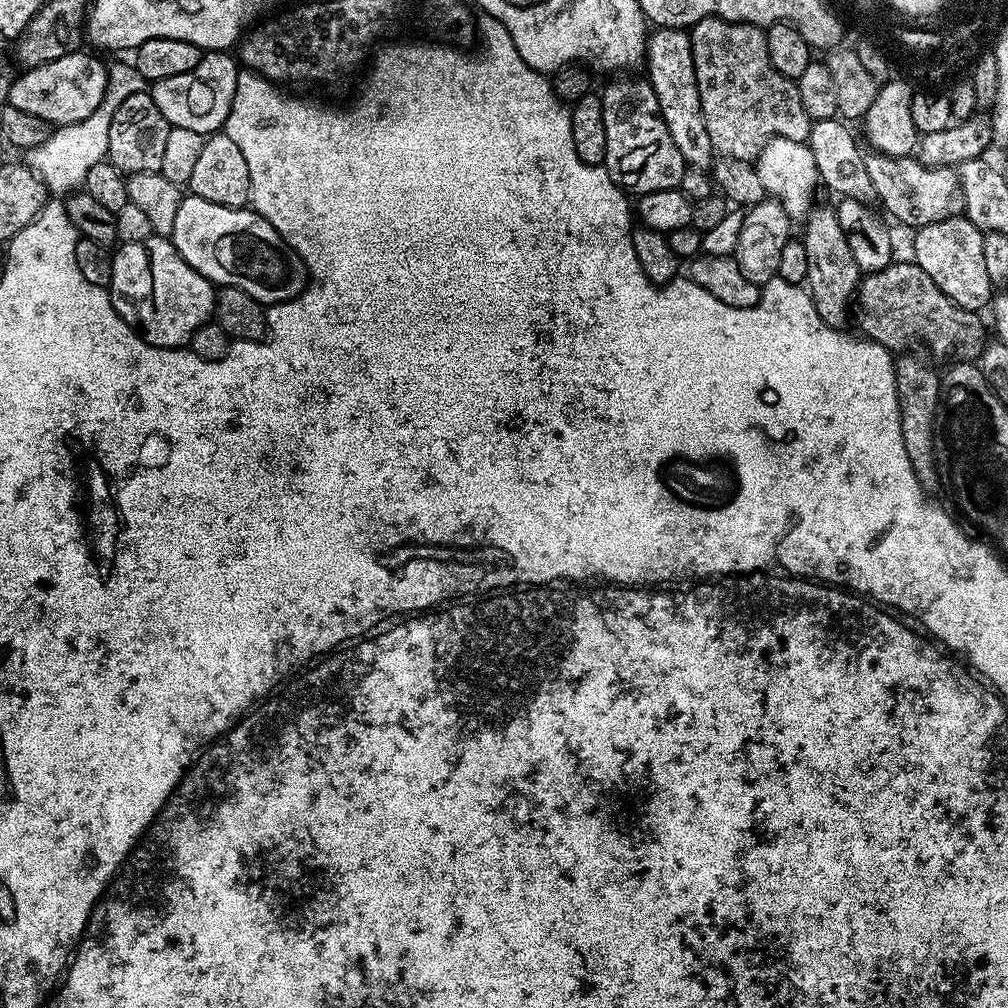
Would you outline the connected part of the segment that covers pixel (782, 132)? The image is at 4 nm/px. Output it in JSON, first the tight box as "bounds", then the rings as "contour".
{"bounds":[690,16,814,161],"contour":[[[707,16],[690,29],[694,50],[694,74],[698,82],[698,94],[702,102],[702,114],[706,118],[706,130],[710,130],[710,142],[721,156],[755,161],[767,140],[776,136],[790,138],[794,142],[808,139],[814,121],[802,110],[802,98],[798,98],[795,80],[787,80],[774,66],[770,66],[770,54],[766,50],[766,32],[755,24],[735,24]]]}

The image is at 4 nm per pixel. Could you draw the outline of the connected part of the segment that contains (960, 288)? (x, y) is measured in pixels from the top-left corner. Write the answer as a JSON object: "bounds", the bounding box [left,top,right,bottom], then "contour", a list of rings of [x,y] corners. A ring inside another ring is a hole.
{"bounds":[911,215,994,313],"contour":[[[963,215],[951,216],[942,222],[930,222],[930,226],[915,229],[912,240],[911,259],[958,306],[979,313],[980,308],[987,309],[991,305],[994,286],[990,282],[990,274],[986,274],[986,258],[982,255],[984,233]]]}

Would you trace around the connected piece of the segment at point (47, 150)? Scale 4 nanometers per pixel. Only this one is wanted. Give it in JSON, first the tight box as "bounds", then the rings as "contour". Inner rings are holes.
{"bounds":[26,63,146,190],"contour":[[[135,63],[108,64],[108,85],[98,110],[94,110],[90,118],[82,118],[82,122],[59,125],[55,130],[49,131],[48,137],[41,145],[34,146],[26,152],[28,167],[43,180],[45,189],[76,190],[83,185],[86,170],[90,170],[90,166],[98,166],[107,157],[110,122],[114,118],[114,110],[118,110],[118,106],[122,106],[122,102],[126,102],[130,94],[138,94],[145,91],[145,88],[146,81],[142,74],[138,74]]]}

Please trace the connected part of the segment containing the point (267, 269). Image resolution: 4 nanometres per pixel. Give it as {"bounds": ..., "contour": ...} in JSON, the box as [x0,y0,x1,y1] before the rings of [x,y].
{"bounds":[170,195,310,306],"contour":[[[185,195],[178,206],[178,215],[174,217],[170,239],[178,254],[213,285],[242,290],[264,306],[294,299],[310,280],[300,255],[280,237],[270,222],[266,222],[266,218],[248,206],[231,208],[206,202],[206,198]]]}

